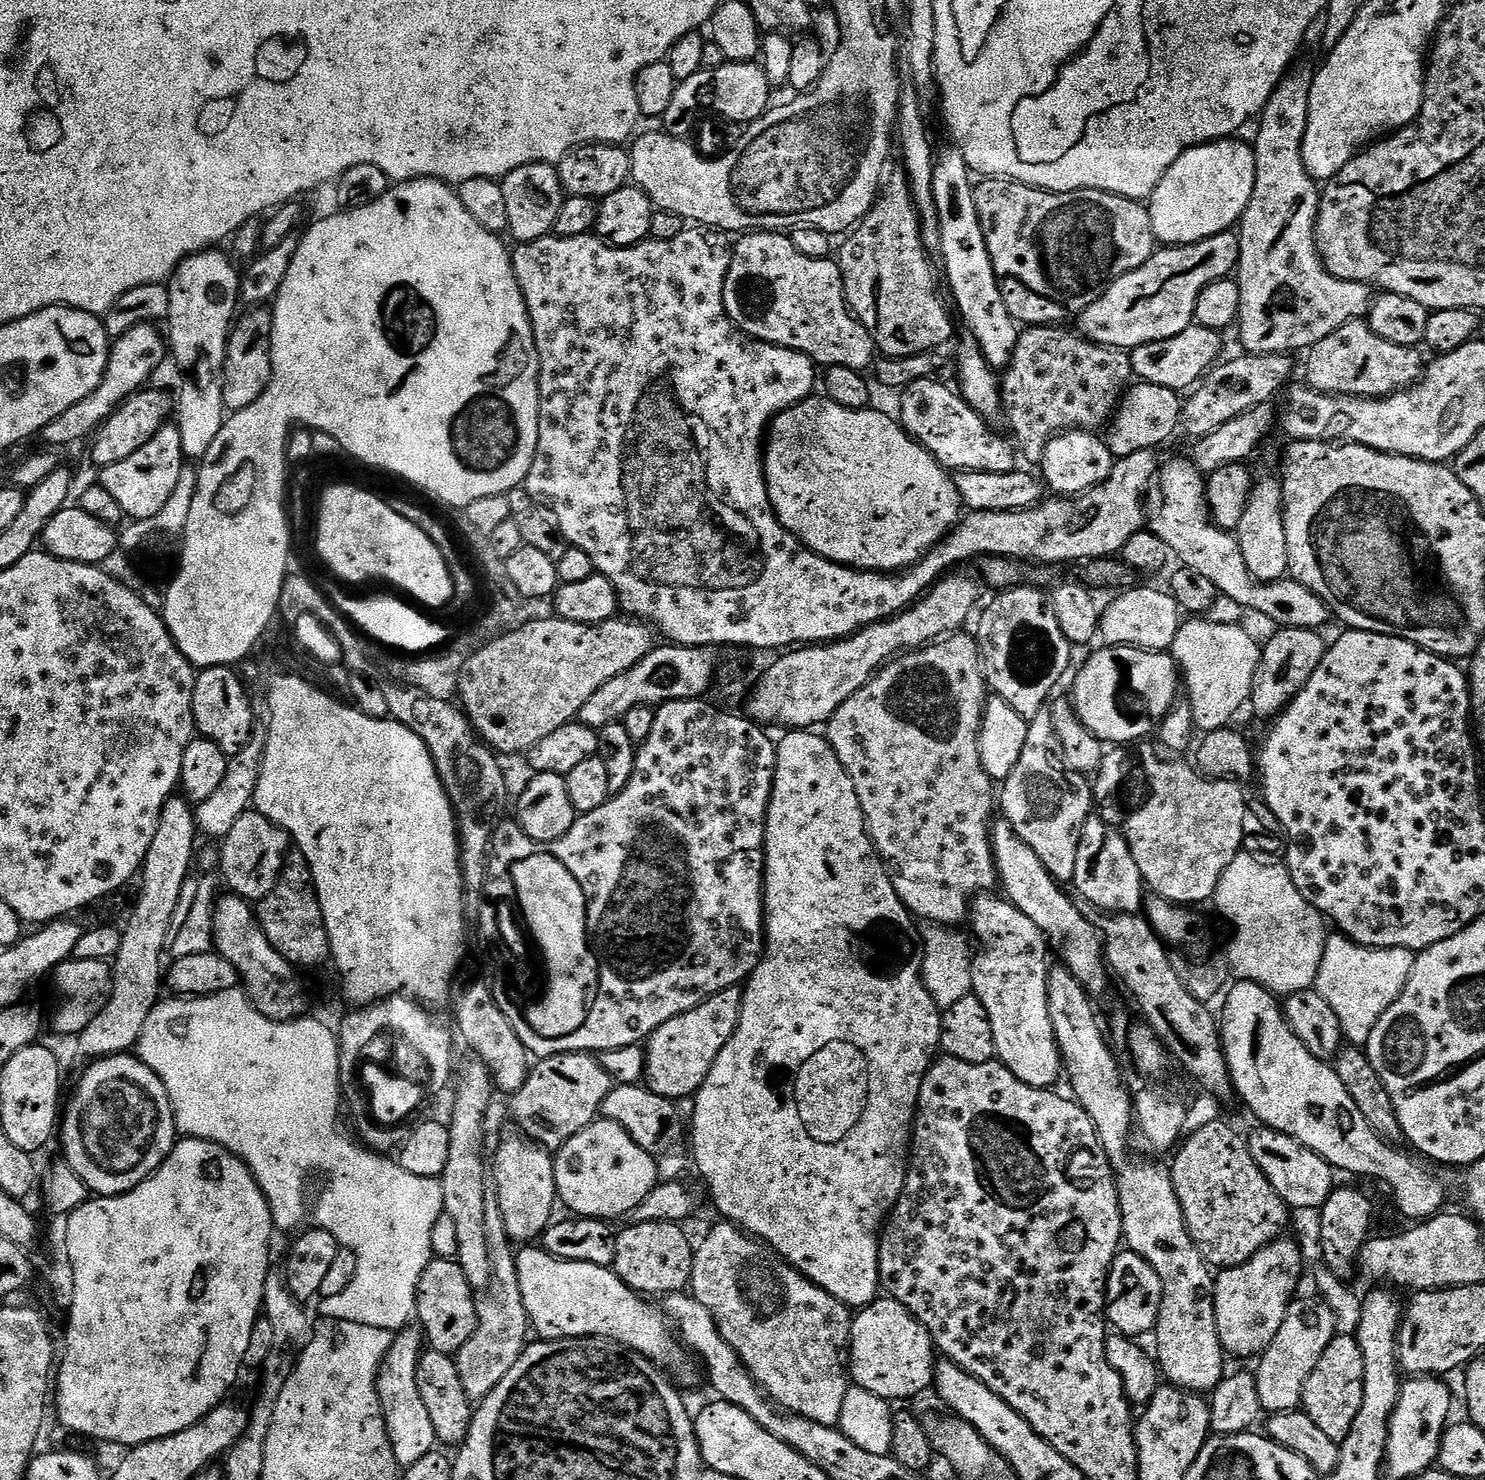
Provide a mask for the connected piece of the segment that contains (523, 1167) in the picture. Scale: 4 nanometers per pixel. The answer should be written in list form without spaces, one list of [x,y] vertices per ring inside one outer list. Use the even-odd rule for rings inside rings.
[[[523,1135],[508,1136],[496,1148],[496,1165],[491,1165],[490,1176],[496,1181],[498,1190],[498,1206],[502,1206],[502,1222],[506,1224],[506,1234],[509,1240],[524,1246],[536,1242],[544,1235],[549,1224],[553,1223],[552,1211],[558,1208],[556,1194],[556,1165],[551,1151],[545,1150],[538,1144],[529,1142]]]

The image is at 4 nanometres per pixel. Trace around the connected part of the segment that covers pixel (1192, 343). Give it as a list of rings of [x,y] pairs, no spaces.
[[[1192,323],[1182,334],[1166,338],[1162,342],[1150,342],[1131,349],[1132,375],[1145,384],[1157,384],[1177,390],[1191,389],[1199,385],[1210,369],[1221,359],[1225,337],[1214,330],[1206,330],[1202,325]]]

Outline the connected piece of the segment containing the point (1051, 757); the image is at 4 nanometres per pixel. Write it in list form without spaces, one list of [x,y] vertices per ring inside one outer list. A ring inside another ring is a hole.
[[[1045,710],[1028,721],[1026,746],[1022,746],[1022,758],[1018,758],[1018,766],[1002,781],[998,792],[998,808],[1002,811],[1002,819],[1012,827],[1014,834],[1022,838],[1026,844],[1042,860],[1042,866],[1058,882],[1074,881],[1074,870],[1078,866],[1078,846],[1084,833],[1086,822],[1093,815],[1092,784],[1083,772],[1068,771],[1064,762],[1064,751],[1056,737],[1051,711]]]

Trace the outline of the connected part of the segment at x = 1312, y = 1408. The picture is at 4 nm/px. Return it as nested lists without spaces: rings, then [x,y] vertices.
[[[1335,1336],[1326,1346],[1326,1354],[1318,1358],[1318,1366],[1314,1366],[1314,1374],[1306,1378],[1302,1411],[1311,1418],[1314,1426],[1319,1426],[1326,1438],[1337,1442],[1350,1434],[1350,1426],[1354,1426],[1354,1418],[1358,1418],[1358,1410],[1362,1410],[1364,1397],[1364,1367],[1362,1366],[1362,1350],[1355,1336]]]

